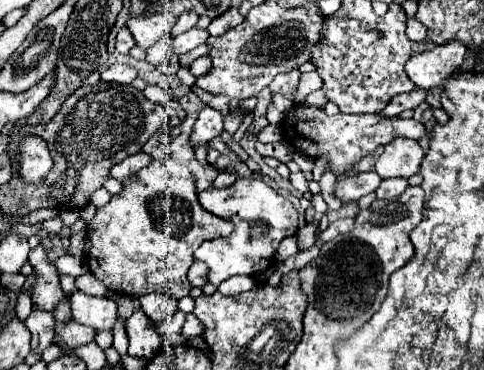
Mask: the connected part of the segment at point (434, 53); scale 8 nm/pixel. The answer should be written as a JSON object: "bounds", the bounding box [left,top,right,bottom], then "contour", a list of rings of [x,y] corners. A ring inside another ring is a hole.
{"bounds":[406,41,466,91],"contour":[[[450,41],[446,45],[434,47],[420,55],[414,55],[406,63],[406,75],[416,85],[416,89],[432,91],[450,79],[464,63],[466,47],[460,41]]]}

